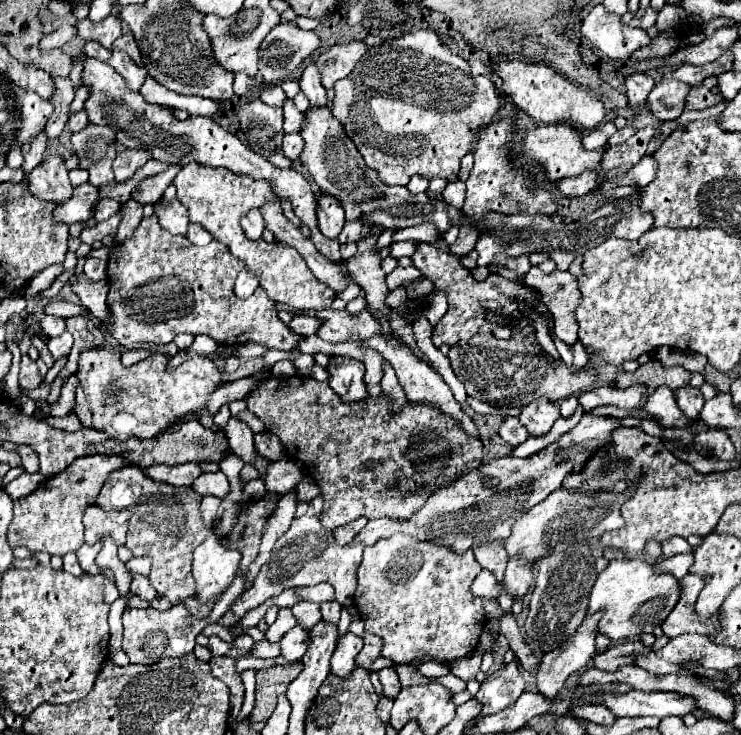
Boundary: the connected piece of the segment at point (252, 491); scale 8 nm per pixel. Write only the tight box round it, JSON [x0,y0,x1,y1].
[243,478,266,502]

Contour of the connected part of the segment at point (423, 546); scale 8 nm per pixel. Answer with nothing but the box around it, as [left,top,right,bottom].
[354,534,486,664]

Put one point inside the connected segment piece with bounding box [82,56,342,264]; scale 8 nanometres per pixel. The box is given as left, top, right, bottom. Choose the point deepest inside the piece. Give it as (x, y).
(139, 125)

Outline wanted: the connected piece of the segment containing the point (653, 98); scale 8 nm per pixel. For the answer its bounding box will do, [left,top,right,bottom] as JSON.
[648,76,690,120]

